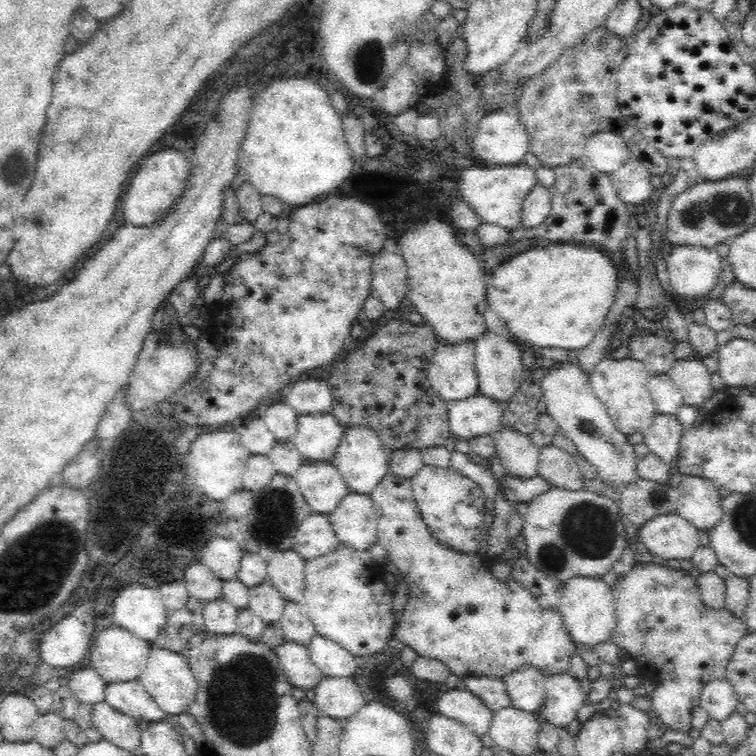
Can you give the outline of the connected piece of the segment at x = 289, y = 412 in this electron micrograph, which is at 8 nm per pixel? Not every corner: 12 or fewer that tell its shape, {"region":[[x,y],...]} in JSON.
{"region":[[286,403],[259,415],[276,442],[294,436],[298,414]]}

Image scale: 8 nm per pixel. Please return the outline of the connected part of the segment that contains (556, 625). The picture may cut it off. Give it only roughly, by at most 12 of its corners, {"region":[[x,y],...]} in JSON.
{"region":[[411,479],[370,497],[409,588],[395,642],[456,676],[570,672],[560,613],[440,540]]}

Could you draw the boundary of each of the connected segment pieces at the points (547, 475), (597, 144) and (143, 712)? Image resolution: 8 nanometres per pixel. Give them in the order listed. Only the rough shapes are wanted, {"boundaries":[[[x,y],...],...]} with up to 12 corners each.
{"boundaries":[[[540,448],[539,471],[550,487],[584,489],[572,454]],[[600,131],[585,142],[585,156],[614,172],[631,156],[620,132]],[[137,679],[107,685],[104,697],[137,719],[170,716]]]}

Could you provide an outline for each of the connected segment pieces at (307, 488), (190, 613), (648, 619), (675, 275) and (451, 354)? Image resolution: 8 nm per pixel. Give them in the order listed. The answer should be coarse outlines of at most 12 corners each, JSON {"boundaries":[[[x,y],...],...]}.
{"boundaries":[[[330,463],[294,477],[311,513],[330,514],[350,493]],[[190,595],[151,646],[188,659],[191,636],[206,631],[204,604]],[[638,562],[611,640],[660,676],[652,714],[688,732],[748,630],[687,571]],[[697,246],[665,258],[677,299],[701,300],[722,278],[724,257]],[[474,345],[438,347],[428,381],[444,402],[477,394]]]}

